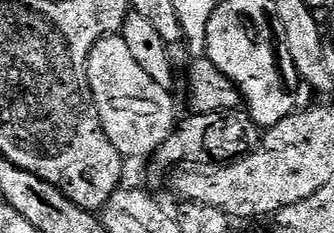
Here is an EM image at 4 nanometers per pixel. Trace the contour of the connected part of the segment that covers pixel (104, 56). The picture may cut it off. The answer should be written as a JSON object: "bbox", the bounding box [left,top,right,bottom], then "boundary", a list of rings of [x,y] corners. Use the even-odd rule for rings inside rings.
{"bbox":[88,46,178,158],"boundary":[[[122,46],[117,53],[103,49],[94,48],[88,56],[88,78],[102,127],[121,157],[151,158],[178,124],[176,105],[171,95],[140,66],[130,46]]]}

